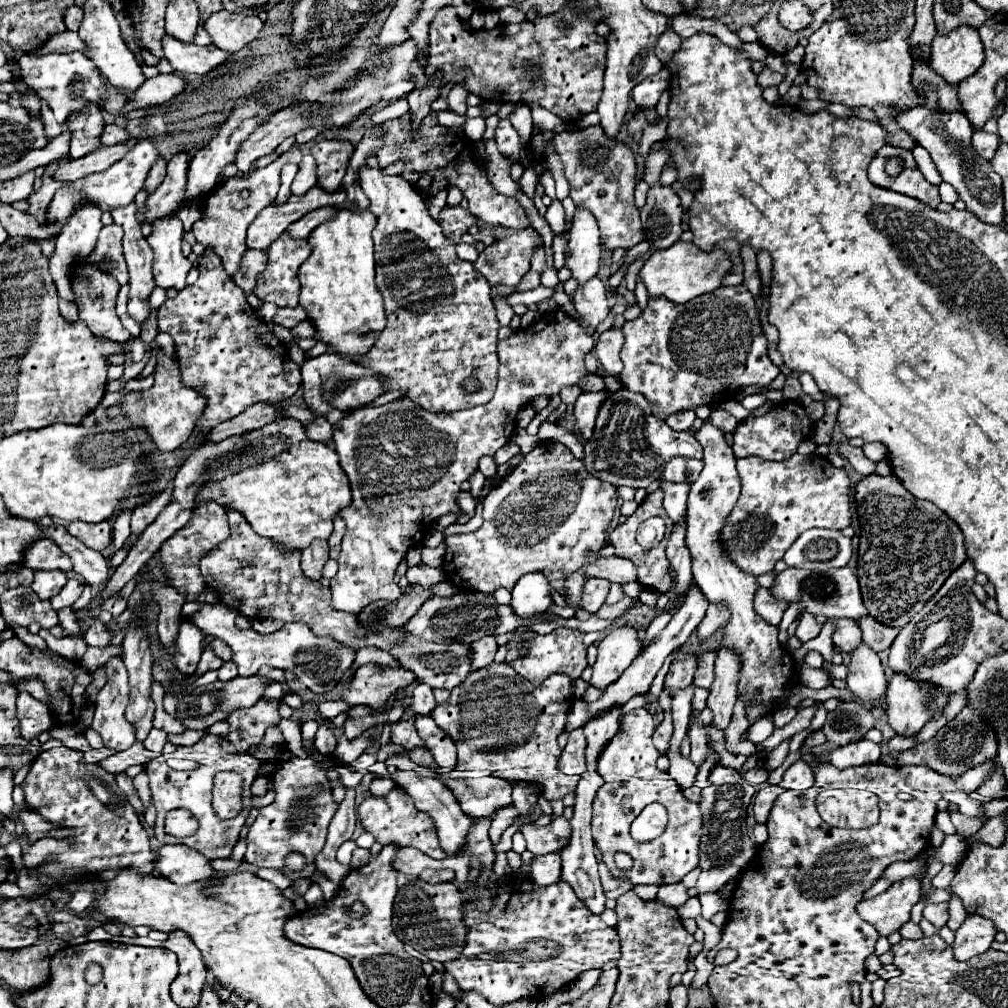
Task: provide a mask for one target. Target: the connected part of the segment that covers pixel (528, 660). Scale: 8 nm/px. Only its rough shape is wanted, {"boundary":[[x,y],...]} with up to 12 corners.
{"boundary":[[559,627],[527,633],[529,655],[517,657],[523,629],[513,631],[507,659],[539,687],[549,675],[579,679],[587,667],[583,633]]}

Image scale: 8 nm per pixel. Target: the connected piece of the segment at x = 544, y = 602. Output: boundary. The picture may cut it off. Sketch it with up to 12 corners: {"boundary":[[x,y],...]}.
{"boundary":[[539,573],[513,587],[511,607],[519,617],[545,613],[551,585]]}

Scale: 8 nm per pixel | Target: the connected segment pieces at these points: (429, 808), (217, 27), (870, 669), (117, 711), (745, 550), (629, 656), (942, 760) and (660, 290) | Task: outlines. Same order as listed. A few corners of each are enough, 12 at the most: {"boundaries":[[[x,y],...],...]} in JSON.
{"boundaries":[[[417,771],[391,779],[433,817],[449,857],[467,845],[473,819],[439,779]],[[221,11],[203,27],[235,53],[259,37],[259,17]],[[867,643],[849,655],[847,687],[863,703],[883,699],[887,679]],[[121,657],[105,665],[91,727],[115,751],[135,743],[123,717],[129,685]],[[819,455],[737,459],[729,557],[763,575],[813,527],[851,525]],[[633,627],[611,631],[597,649],[591,685],[615,683],[641,651]],[[967,705],[935,737],[899,753],[957,777],[997,755],[997,735]],[[677,241],[641,267],[651,297],[719,289],[733,259]]]}

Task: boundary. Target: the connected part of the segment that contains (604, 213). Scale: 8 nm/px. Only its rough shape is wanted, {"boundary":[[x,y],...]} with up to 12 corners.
{"boundary":[[601,125],[557,133],[569,195],[603,245],[643,239],[631,149]]}

